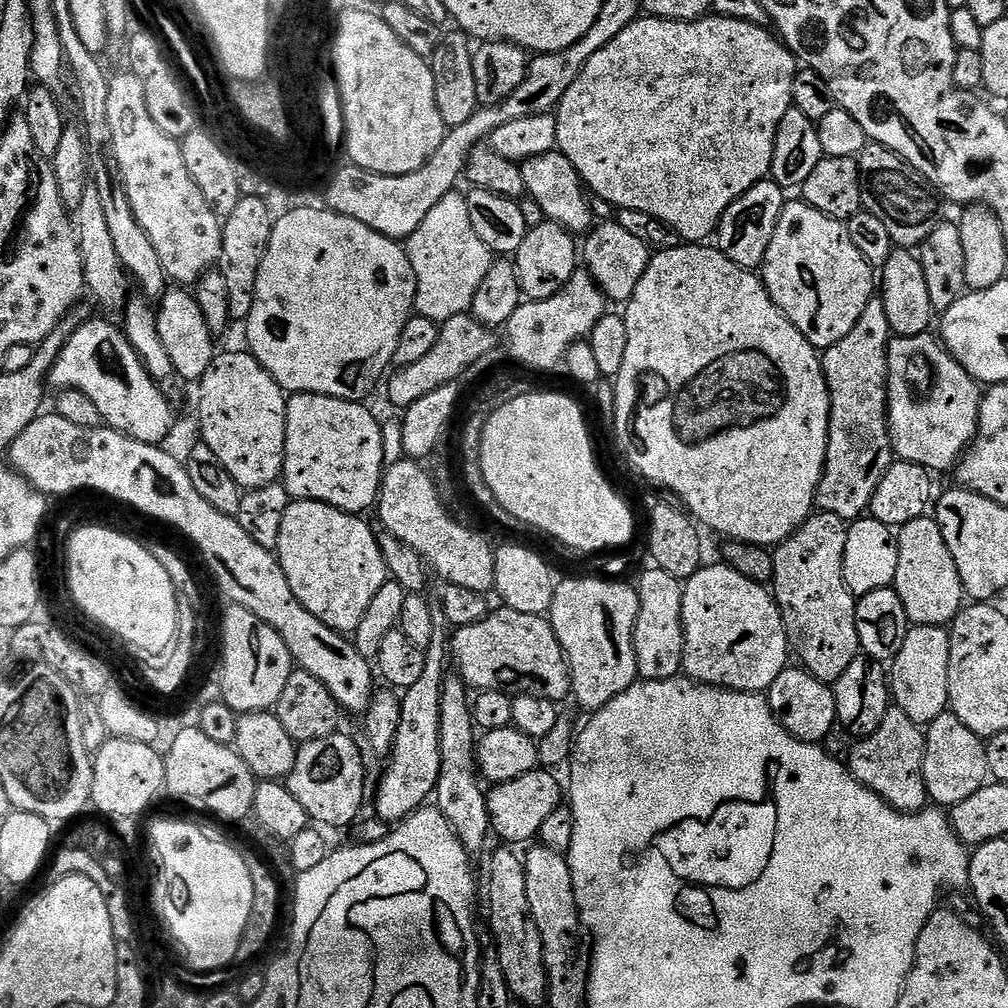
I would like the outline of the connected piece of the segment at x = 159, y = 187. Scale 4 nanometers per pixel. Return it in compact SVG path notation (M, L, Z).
M130 70L123 71L109 79L110 99L106 105L106 115L110 117L114 158L118 158L118 170L122 170L122 182L126 182L126 194L130 194L134 218L154 244L167 279L180 286L195 286L208 271L217 267L224 233L221 217L208 205L206 198L202 198L202 190L198 190L194 178L190 178L190 170L186 170L186 162L182 158L180 141L158 130L154 118L150 118L142 82L138 82Z

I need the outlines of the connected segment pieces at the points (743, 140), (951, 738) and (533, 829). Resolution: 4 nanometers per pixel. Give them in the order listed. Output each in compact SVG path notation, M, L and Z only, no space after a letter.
M709 14L702 17L701 20L664 20L660 16L641 15L630 26L626 26L626 30L622 30L622 34L618 34L618 38L614 38L614 42L606 42L606 46L602 46L602 50L598 50L598 54L594 54L594 58L590 58L590 62L586 62L586 66L582 66L582 70L578 74L578 78L574 78L574 86L570 86L570 90L566 90L566 94L562 98L562 102L556 107L556 146L558 151L570 158L574 170L578 170L580 179L590 189L592 196L598 198L606 198L606 202L612 204L613 209L619 210L642 210L642 214L650 214L655 220L666 222L679 235L681 241L684 242L704 242L709 238L708 235L715 233L720 227L720 219L722 214L726 214L726 210L738 198L742 198L742 194L746 194L746 190L750 190L750 186L754 186L758 182L769 179L772 170L772 159L774 158L774 138L778 134L778 122L782 122L782 118L786 115L786 110L792 107L792 91L794 90L794 78L798 71L798 61L792 55L792 51L784 45L784 41L772 36L768 33L767 27L759 24L751 24L750 22L742 22L738 18L726 18L725 16L717 16Z
M952 711L943 712L938 718L934 718L932 724L927 725L924 741L924 777L928 798L933 805L951 810L958 802L966 802L970 794L978 794L978 790L989 783L985 741L978 734L974 734L974 730L962 726L962 722L958 722Z
M535 770L530 773L522 774L521 777L514 778L505 784L495 785L488 792L488 809L492 815L492 830L498 837L501 836L503 843L508 846L520 846L516 844L527 845L539 837L542 830L542 822L546 822L547 816L554 814L554 810L562 807L560 800L560 784L556 781L557 773L552 770Z

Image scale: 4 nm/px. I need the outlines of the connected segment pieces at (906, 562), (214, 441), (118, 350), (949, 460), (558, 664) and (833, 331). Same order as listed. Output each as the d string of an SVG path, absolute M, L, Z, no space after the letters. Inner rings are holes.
M931 515L914 518L898 530L898 574L894 587L898 598L902 598L902 610L906 610L909 625L918 628L951 625L952 619L965 607L958 566L954 566L954 557L942 538L942 530L938 530L938 522Z
M241 350L241 352L224 352L215 357L210 366L210 370L206 370L206 374L198 382L200 388L200 436L199 439L206 446L210 446L210 450L214 450L214 454L218 454L218 462L222 462L222 466L226 466L226 470L230 470L230 478L234 478L234 482L240 484L241 489L261 488L262 486L270 486L277 483L281 479L284 471L284 451L286 450L286 414L288 413L288 396L283 388L278 386L278 382L274 382L274 378L258 361L256 361L251 352Z
M85 319L80 329L66 342L62 354L58 354L58 362L54 362L52 367L51 387L56 387L56 390L73 388L86 394L86 398L91 398L94 406L98 406L100 419L107 427L118 430L138 442L163 445L164 439L171 434L172 427L176 424L176 412L172 409L171 402L164 397L167 395L162 391L160 385L152 381L146 366L138 358L134 346L130 346L130 342L124 337L123 331L117 325L115 328L112 325L115 323L111 319L99 319Z
M931 331L923 332L917 336L896 336L888 343L888 429L892 435L893 453L899 459L922 466L933 474L939 474L939 472L951 473L956 465L960 463L964 453L971 448L976 433L980 431L981 395L981 385L952 357L943 343Z
M503 606L489 611L487 616L483 616L476 624L471 624L465 628L457 628L450 636L450 656L454 661L456 659L455 671L462 677L469 689L479 690L480 692L507 692L509 696L515 698L518 696L537 696L538 698L546 698L563 702L564 699L569 699L572 696L572 671L568 668L568 657L564 654L564 647L558 642L558 634L554 634L552 629L551 619L544 616L535 616L534 614L518 614L518 610L510 610Z
M789 199L785 203L782 214L778 218L778 227L774 229L774 238L770 238L770 247L766 249L766 258L762 265L762 279L766 290L770 294L770 298L782 310L782 314L786 314L786 318L790 318L790 322L794 322L794 326L798 326L798 330L802 330L802 334L806 338L806 342L810 342L817 350L823 350L834 346L834 342L842 342L842 338L846 338L846 334L850 334L850 330L854 330L854 326L858 326L858 318L862 318L862 310L866 310L866 306L874 299L875 290L878 288L878 280L874 275L874 269L871 264L866 262L866 258L862 258L862 254L858 254L858 250L854 246L854 242L850 242L850 234L848 233L847 223L843 220L835 220L826 214L822 214L822 210L814 210L814 206L805 204L803 199Z

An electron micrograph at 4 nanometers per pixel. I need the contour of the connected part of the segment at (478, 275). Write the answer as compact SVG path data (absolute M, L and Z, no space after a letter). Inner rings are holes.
M460 190L446 194L442 202L433 206L422 226L408 237L406 251L416 279L415 315L430 318L438 325L444 325L455 316L463 316L471 309L474 294L478 294L478 286L482 286L494 259L492 251L471 225L468 198Z

